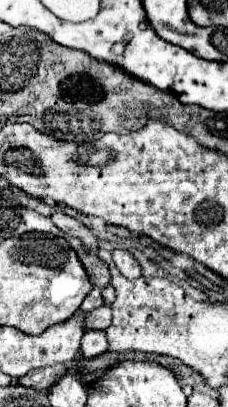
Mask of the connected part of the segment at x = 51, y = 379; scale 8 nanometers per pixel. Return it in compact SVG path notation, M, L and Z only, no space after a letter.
M50 366L50 368L42 368L42 370L34 370L22 378L18 378L18 384L22 386L32 386L38 390L48 390L58 378L62 378L62 374L66 372L66 366Z

